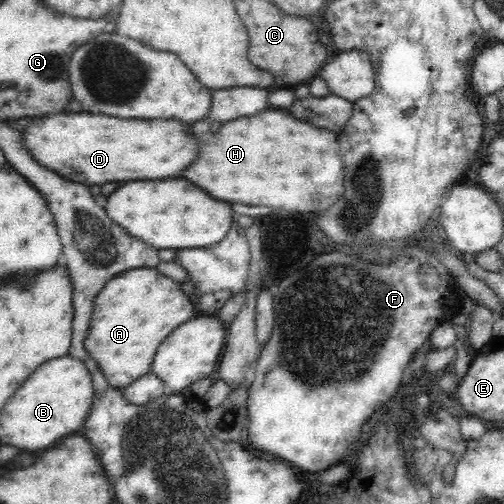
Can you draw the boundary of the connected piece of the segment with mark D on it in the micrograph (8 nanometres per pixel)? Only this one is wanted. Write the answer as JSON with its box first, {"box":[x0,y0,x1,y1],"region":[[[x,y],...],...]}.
{"box":[22,114,198,186],"region":[[[52,114],[28,122],[22,143],[40,165],[70,178],[72,182],[86,182],[103,186],[106,182],[126,180],[165,180],[180,174],[198,158],[198,140],[190,138],[188,126],[178,120],[124,120],[102,114]]]}

